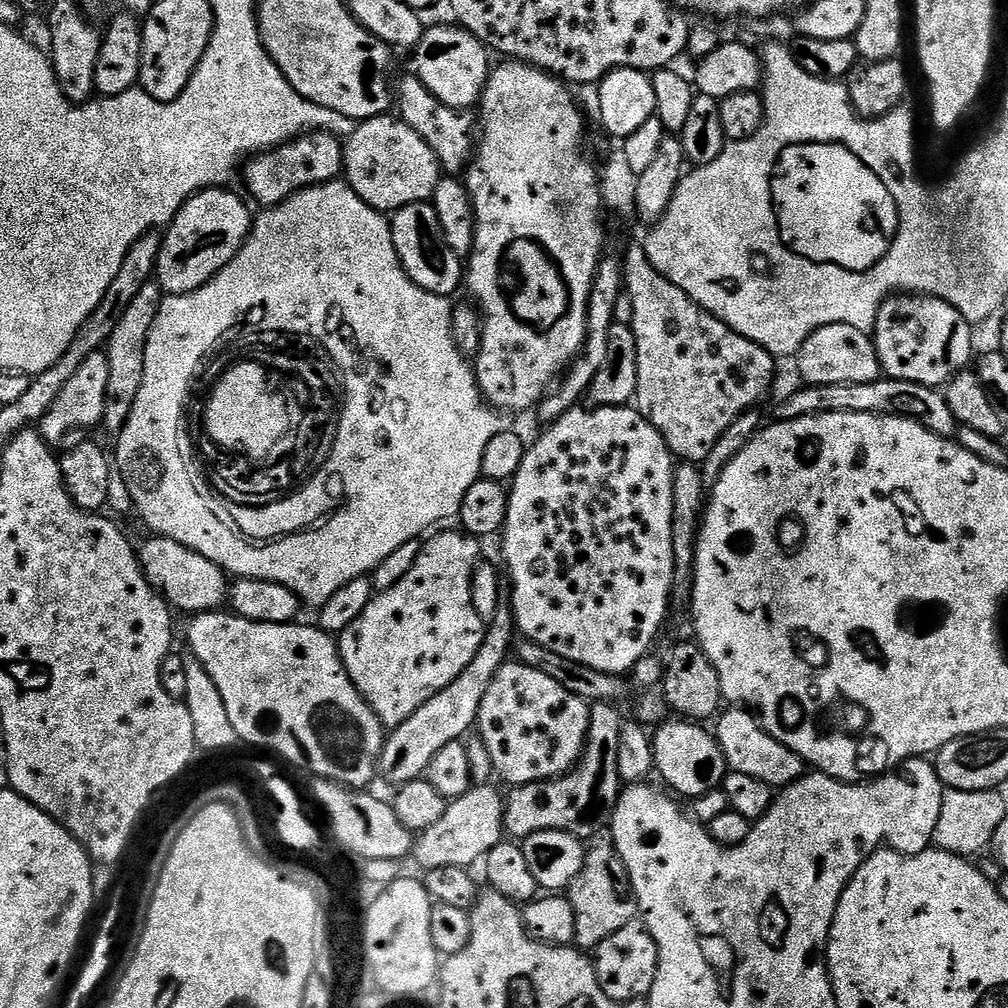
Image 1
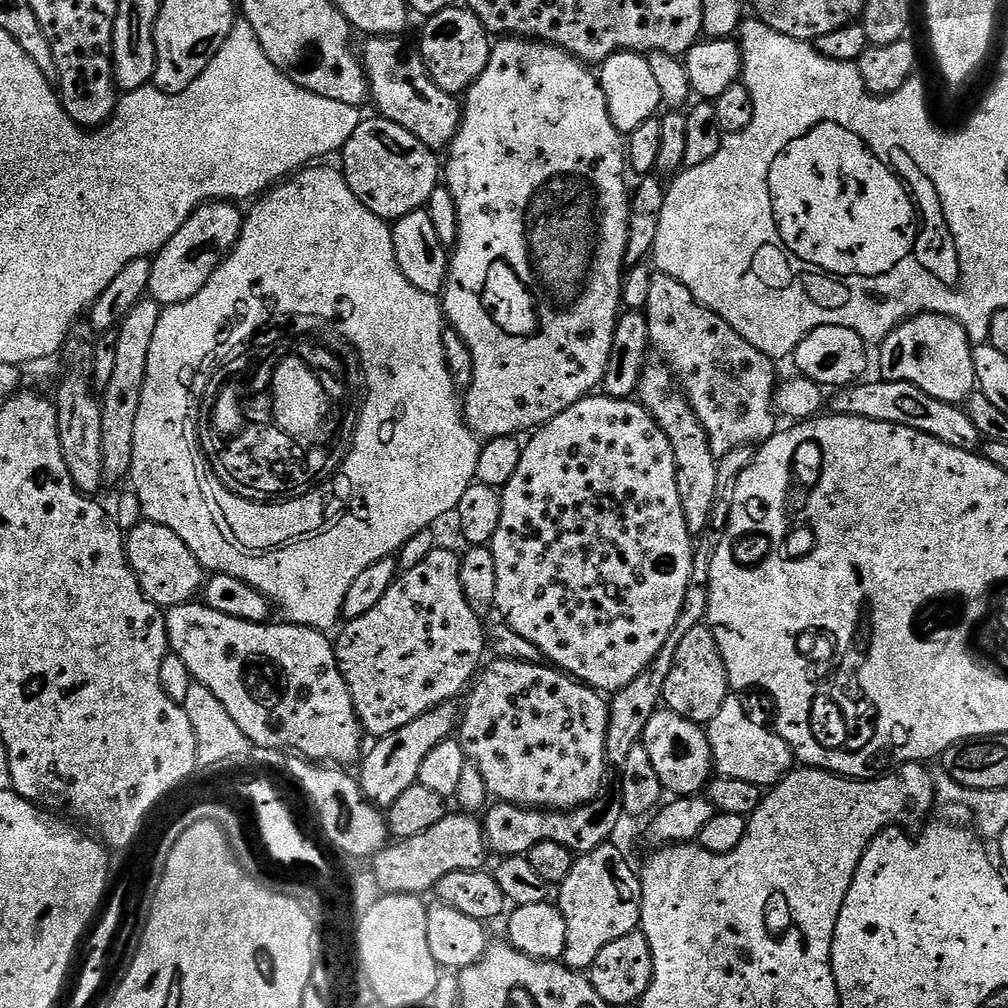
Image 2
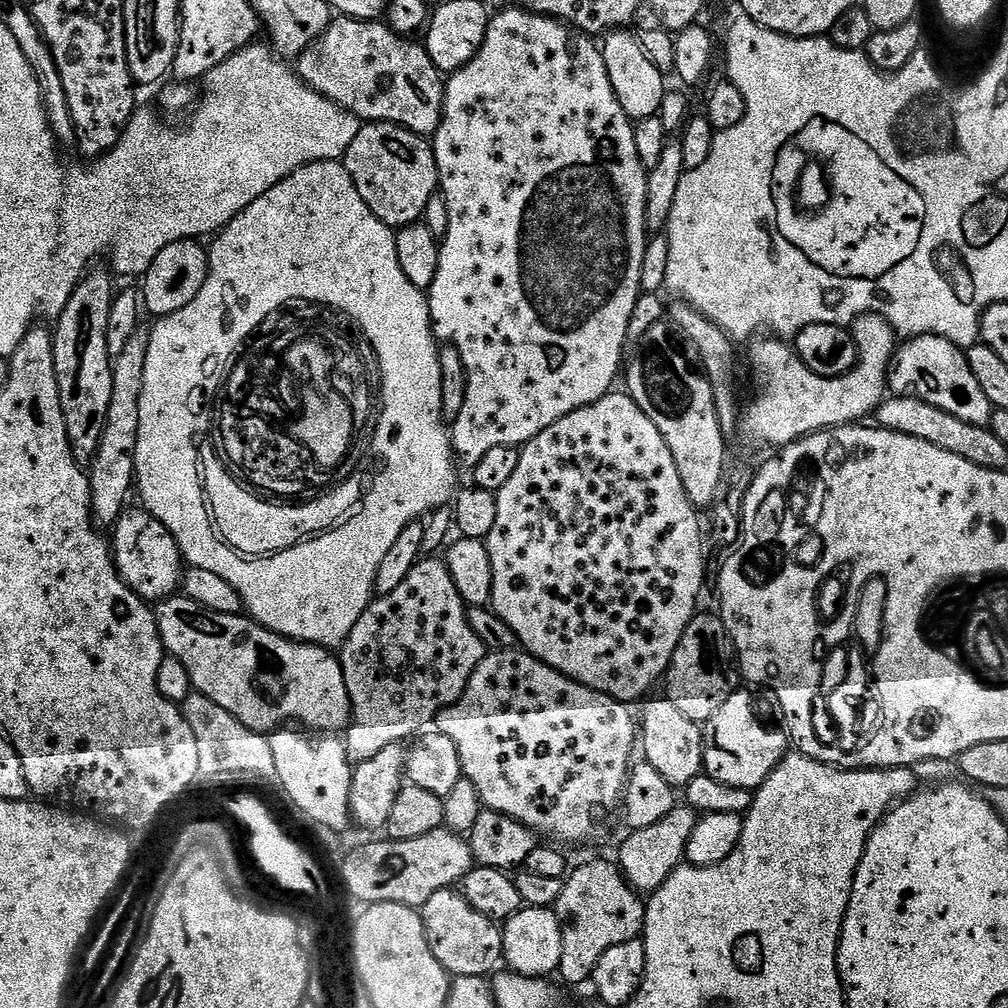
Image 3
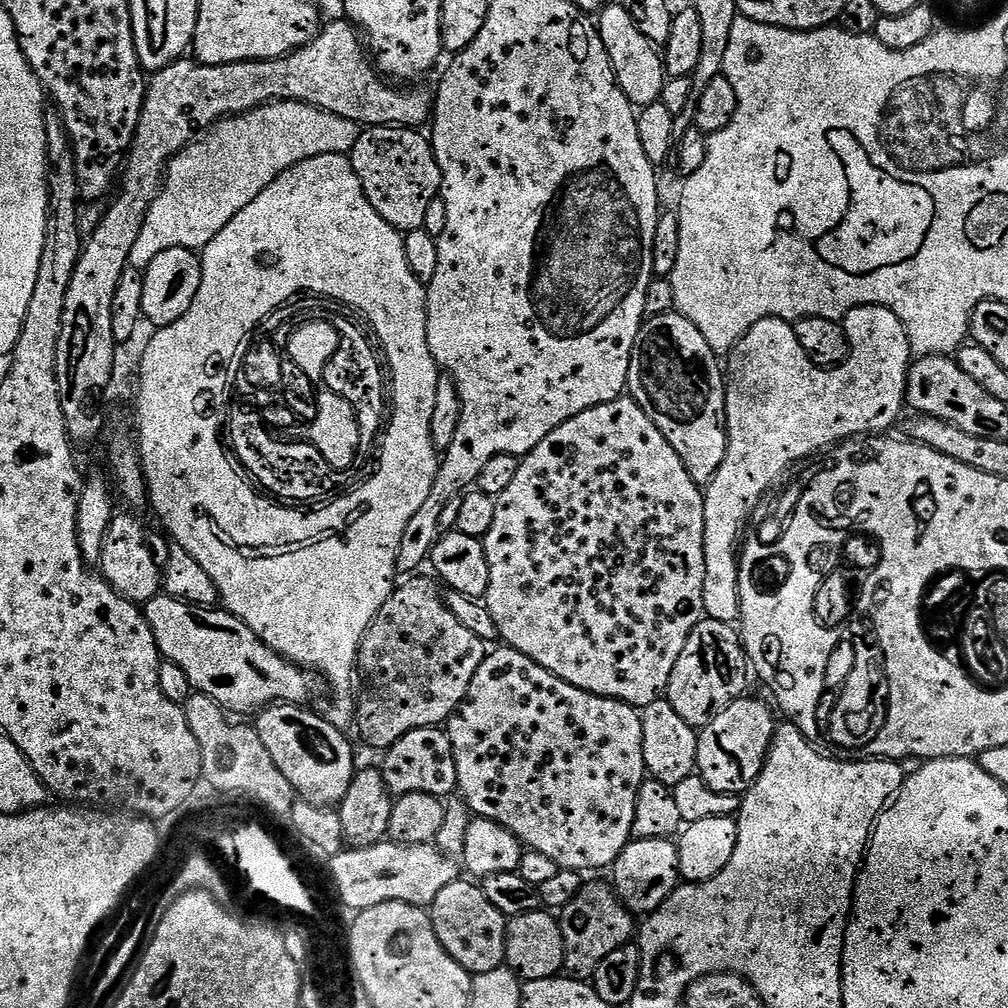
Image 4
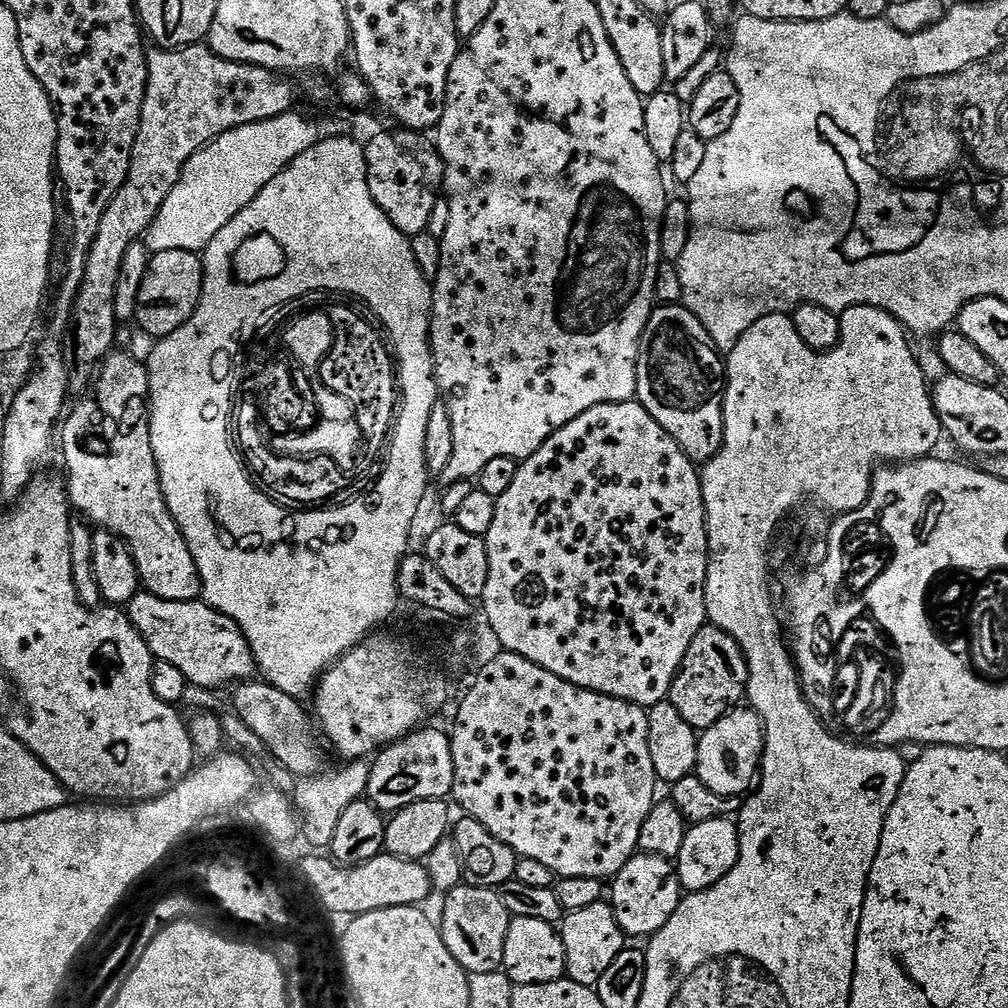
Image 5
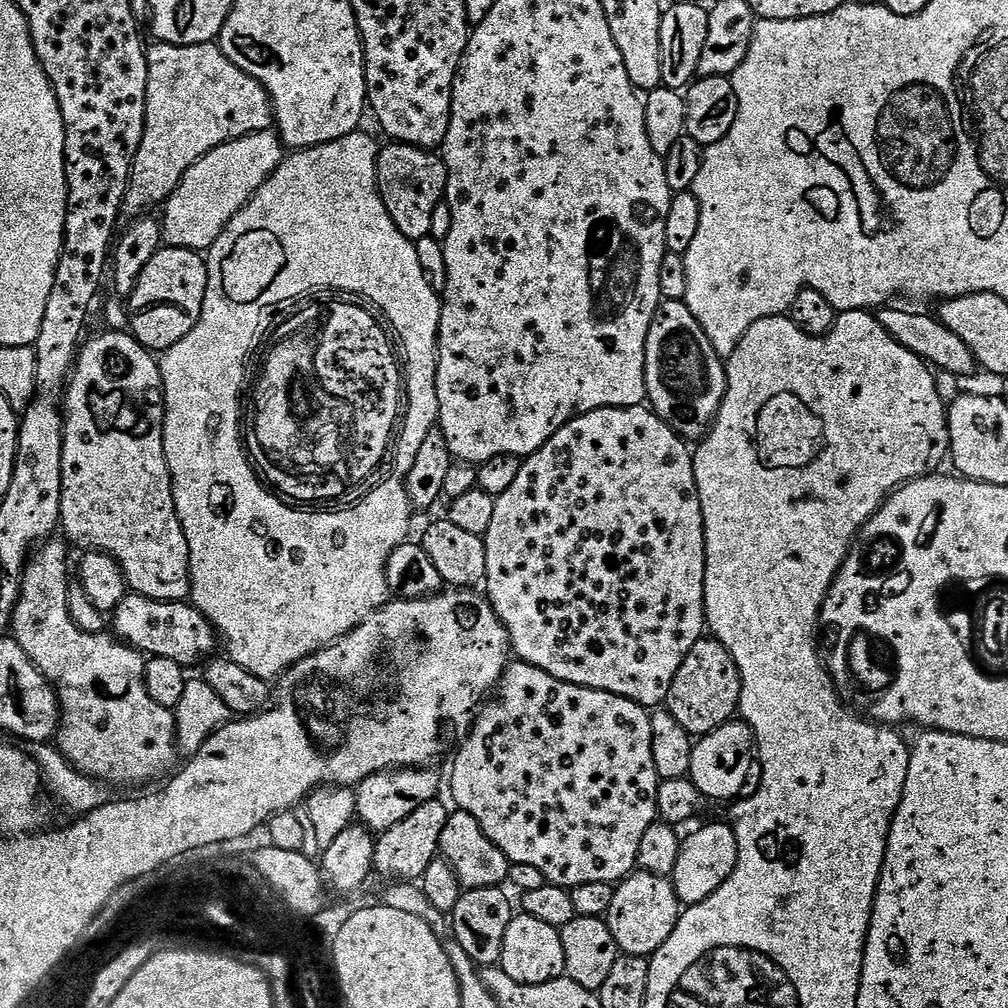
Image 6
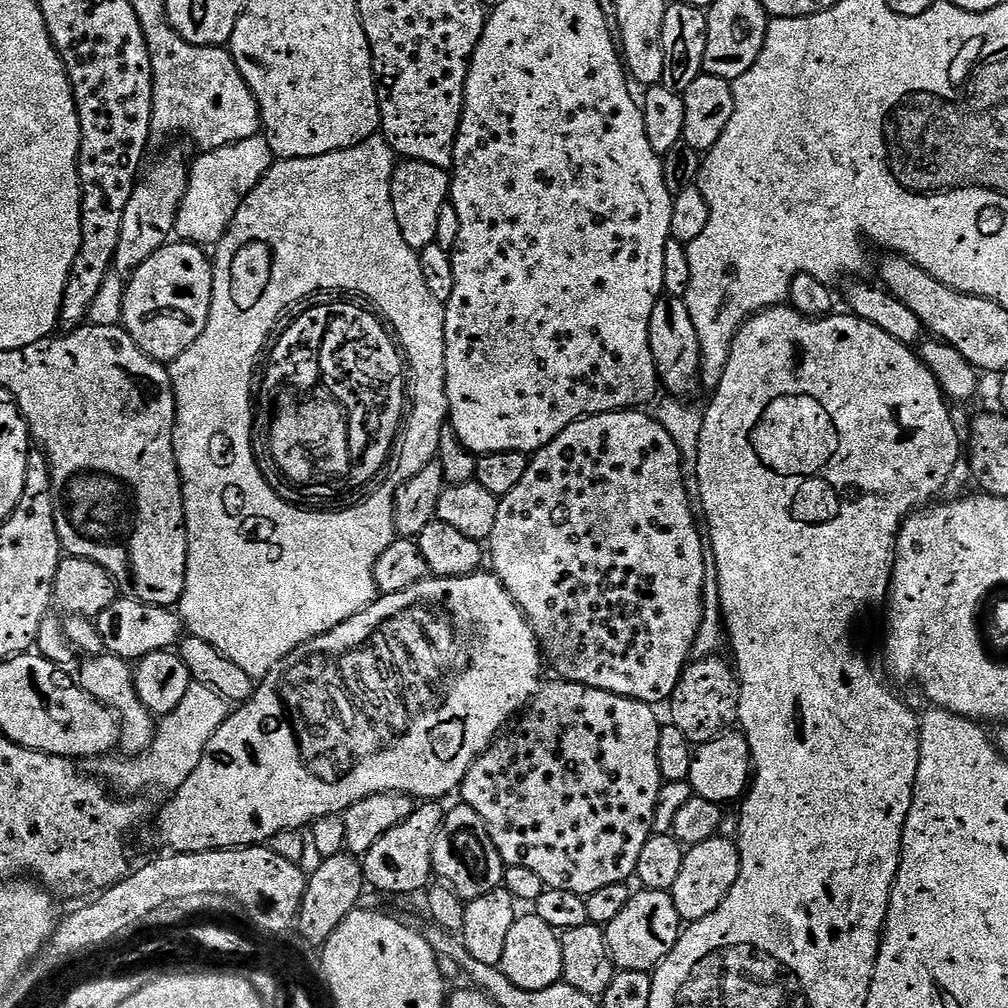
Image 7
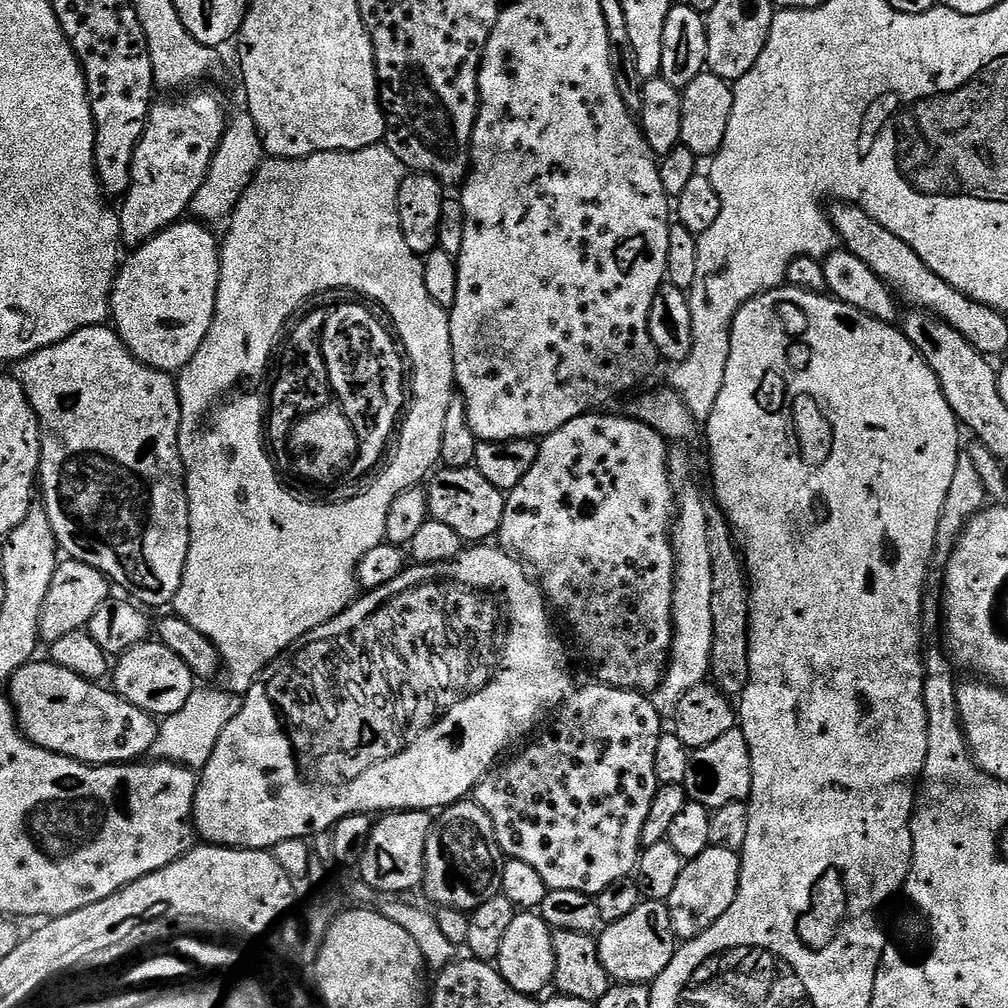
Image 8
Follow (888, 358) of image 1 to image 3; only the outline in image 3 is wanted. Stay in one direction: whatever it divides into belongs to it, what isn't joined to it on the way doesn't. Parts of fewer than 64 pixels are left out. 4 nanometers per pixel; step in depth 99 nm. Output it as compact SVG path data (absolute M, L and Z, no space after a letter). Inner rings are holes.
M914 336L905 339L897 347L896 354L892 357L890 388L895 395L916 396L919 400L930 402L930 406L938 406L954 414L954 418L962 418L962 422L970 422L974 426L991 425L994 411L992 403L986 398L982 386L978 386L978 378L974 378L974 370L970 370L965 349L941 336Z

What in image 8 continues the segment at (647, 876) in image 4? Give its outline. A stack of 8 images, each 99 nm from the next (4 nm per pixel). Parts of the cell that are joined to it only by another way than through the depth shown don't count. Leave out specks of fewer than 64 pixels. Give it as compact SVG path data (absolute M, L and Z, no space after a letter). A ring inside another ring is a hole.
M645 899L632 913L626 914L626 918L618 918L618 922L607 925L599 933L598 943L602 966L606 966L606 974L616 984L651 985L662 970L670 966L670 958L674 958L678 947L678 937L670 922L667 903Z

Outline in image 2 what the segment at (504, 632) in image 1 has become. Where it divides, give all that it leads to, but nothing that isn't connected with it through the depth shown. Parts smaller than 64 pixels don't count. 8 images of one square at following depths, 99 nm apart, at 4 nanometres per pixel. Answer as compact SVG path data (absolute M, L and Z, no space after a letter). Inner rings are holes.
M449 702L431 708L426 714L414 718L410 726L402 726L402 730L394 730L394 734L379 737L373 743L376 745L372 749L367 749L359 765L360 772L358 771L360 790L364 794L364 799L369 800L377 808L386 810L392 805L394 798L399 798L403 792L410 790L410 786L418 783L422 762L430 754L430 750L434 750L434 746L442 742L453 739L457 731L462 712L459 707L455 708L456 706L455 703Z

